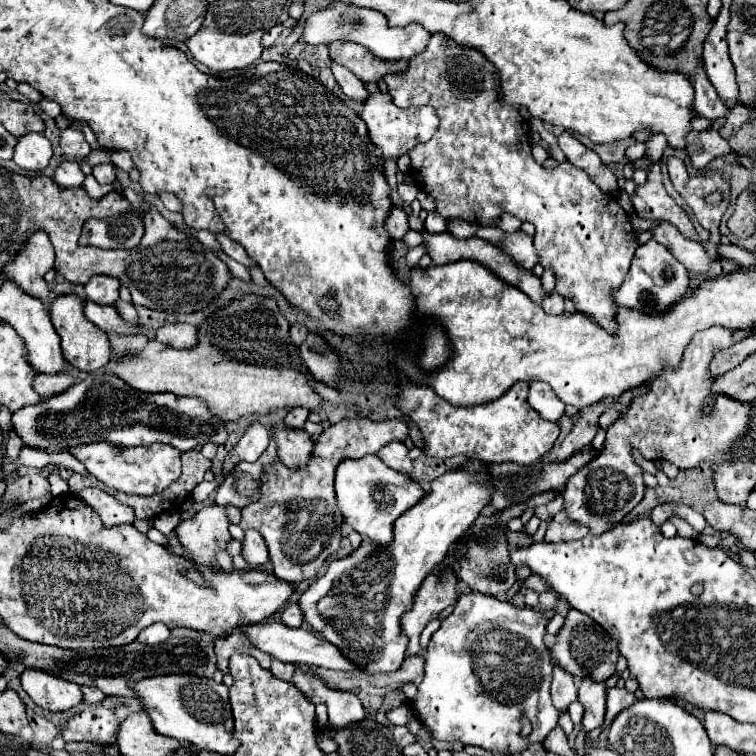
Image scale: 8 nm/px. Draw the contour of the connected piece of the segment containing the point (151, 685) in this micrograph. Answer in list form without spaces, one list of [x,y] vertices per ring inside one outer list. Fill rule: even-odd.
[[[162,675],[142,679],[134,683],[132,689],[144,703],[158,733],[174,739],[186,739],[198,749],[222,755],[234,755],[234,751],[238,749],[238,741],[234,741],[232,737],[232,707],[228,687],[224,683],[216,683],[214,679],[202,679],[194,675]]]

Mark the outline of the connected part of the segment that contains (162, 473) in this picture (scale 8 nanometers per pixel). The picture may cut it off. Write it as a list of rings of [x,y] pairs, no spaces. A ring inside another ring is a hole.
[[[102,441],[82,447],[70,447],[68,451],[78,461],[82,461],[100,483],[126,495],[156,495],[164,491],[170,483],[174,483],[180,477],[182,469],[182,451],[168,443],[154,443],[148,447],[118,447],[108,441]]]

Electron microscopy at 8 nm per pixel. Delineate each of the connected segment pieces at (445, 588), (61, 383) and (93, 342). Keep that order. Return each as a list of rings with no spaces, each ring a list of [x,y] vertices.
[[[442,567],[434,569],[430,577],[424,579],[420,589],[416,591],[412,599],[412,607],[402,615],[402,633],[408,637],[408,655],[418,655],[420,653],[420,633],[432,621],[438,617],[448,605],[454,605],[458,601],[458,591],[456,591],[456,575],[446,575],[442,583],[434,583],[434,575],[438,575]]]
[[[62,373],[62,375],[36,375],[34,377],[34,391],[40,397],[54,395],[66,391],[70,385],[78,383],[78,377],[72,373]]]
[[[58,295],[52,305],[50,305],[50,317],[52,317],[52,325],[56,329],[56,333],[62,339],[62,353],[64,359],[84,371],[84,373],[94,373],[100,367],[104,367],[112,357],[110,357],[110,341],[106,339],[106,333],[100,331],[98,327],[94,327],[94,323],[90,323],[84,313],[82,313],[82,299],[78,295]]]

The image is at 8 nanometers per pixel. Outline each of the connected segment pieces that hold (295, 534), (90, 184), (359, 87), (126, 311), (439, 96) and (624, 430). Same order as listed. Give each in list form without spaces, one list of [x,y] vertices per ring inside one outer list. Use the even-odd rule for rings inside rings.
[[[368,417],[340,421],[322,431],[316,441],[314,455],[306,469],[288,469],[284,463],[276,461],[264,467],[262,475],[262,493],[256,503],[250,503],[242,509],[242,529],[256,529],[266,539],[270,561],[274,565],[274,575],[288,583],[302,583],[314,579],[324,561],[340,549],[342,533],[340,527],[344,517],[336,505],[334,495],[334,471],[340,461],[346,457],[364,457],[374,455],[390,441],[406,441],[410,435],[406,421],[388,419],[376,421]],[[310,557],[312,571],[310,571]],[[326,557],[326,559],[316,559]]]
[[[88,175],[88,177],[84,179],[82,187],[88,191],[90,197],[102,197],[102,195],[106,195],[106,193],[110,193],[110,191],[114,189],[112,185],[100,185],[92,175]]]
[[[332,63],[332,71],[334,71],[334,77],[336,77],[336,81],[340,83],[344,95],[348,95],[348,97],[350,97],[352,101],[356,101],[356,103],[364,103],[364,101],[366,101],[366,97],[368,97],[370,93],[366,91],[364,83],[358,81],[356,75],[352,75],[346,67],[336,65],[336,63]]]
[[[120,299],[118,303],[114,303],[114,307],[118,309],[118,313],[120,313],[120,317],[122,317],[124,323],[128,323],[128,325],[132,325],[132,327],[136,327],[136,329],[142,327],[142,323],[140,323],[140,319],[138,319],[138,313],[136,313],[136,307],[134,307],[132,303]]]
[[[432,35],[426,51],[410,59],[410,65],[404,73],[386,75],[386,85],[390,89],[392,101],[402,107],[422,107],[430,105],[436,109],[440,127],[434,137],[426,143],[416,145],[408,157],[412,159],[412,177],[416,183],[434,197],[436,211],[444,219],[464,219],[482,227],[492,227],[500,221],[500,213],[506,211],[520,221],[528,221],[536,227],[534,243],[542,267],[550,267],[556,275],[556,291],[566,299],[576,303],[576,311],[590,315],[604,329],[614,331],[616,305],[612,301],[612,291],[622,285],[634,251],[638,247],[636,235],[632,235],[632,225],[628,213],[618,205],[616,197],[604,195],[586,175],[586,171],[566,163],[560,163],[556,169],[544,169],[538,165],[530,153],[528,141],[528,123],[518,115],[518,107],[504,103],[500,99],[500,89],[496,85],[496,71],[468,47],[458,47],[446,35]]]
[[[710,327],[706,331],[700,331],[698,335],[694,335],[694,339],[690,341],[690,347],[686,347],[686,355],[680,363],[680,369],[674,371],[666,371],[666,375],[662,375],[662,379],[658,379],[658,383],[650,383],[646,393],[636,395],[630,405],[626,407],[626,411],[622,411],[616,419],[614,425],[610,425],[606,429],[606,443],[600,455],[596,455],[590,463],[586,463],[576,475],[572,475],[566,483],[566,489],[562,493],[564,497],[564,507],[568,511],[568,517],[576,523],[584,523],[590,527],[592,533],[600,535],[602,531],[608,531],[610,527],[614,527],[616,523],[620,523],[642,499],[644,499],[644,469],[634,461],[632,449],[636,449],[644,459],[648,461],[668,461],[678,465],[680,469],[692,469],[704,461],[710,461],[716,455],[724,455],[730,453],[732,445],[744,441],[750,435],[750,411],[752,411],[752,403],[740,403],[738,399],[732,399],[724,393],[714,395],[712,393],[712,385],[714,385],[714,377],[710,375],[710,361],[714,359],[716,353],[728,349],[732,345],[732,333],[726,331],[724,327]]]

